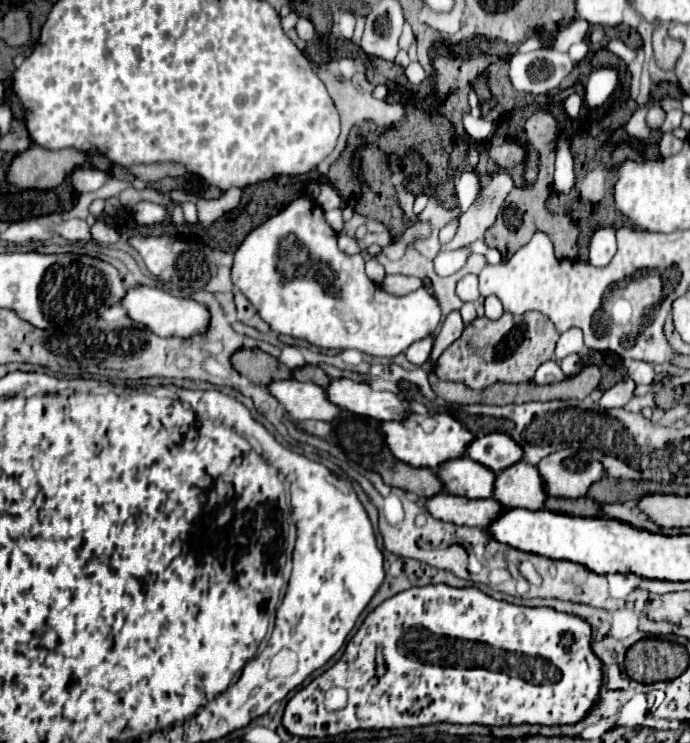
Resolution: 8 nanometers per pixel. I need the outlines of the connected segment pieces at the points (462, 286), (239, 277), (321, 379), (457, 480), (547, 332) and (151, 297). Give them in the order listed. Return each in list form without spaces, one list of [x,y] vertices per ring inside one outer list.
[[[467,275],[462,278],[456,286],[456,294],[463,302],[475,302],[480,297],[478,289],[478,277],[476,275]]]
[[[296,197],[280,213],[252,229],[240,243],[234,255],[232,283],[248,297],[270,329],[280,335],[304,339],[322,349],[358,349],[374,357],[396,357],[404,353],[412,341],[432,335],[440,323],[440,305],[424,287],[404,297],[384,293],[368,279],[364,263],[360,253],[346,255],[338,249],[338,235],[326,223],[318,203],[312,203],[308,197]]]
[[[318,365],[296,367],[294,369],[294,379],[298,379],[298,381],[312,381],[312,383],[316,383],[320,387],[324,387],[324,385],[328,385],[328,381],[332,381],[332,377],[326,375],[324,369],[318,367]]]
[[[470,457],[446,461],[436,469],[438,477],[444,483],[444,489],[452,495],[462,495],[468,499],[488,499],[496,483],[496,473],[476,465]]]
[[[504,313],[496,321],[488,317],[476,317],[464,327],[462,335],[438,357],[434,373],[446,381],[460,381],[470,389],[486,389],[498,381],[530,381],[536,369],[544,361],[552,359],[558,337],[560,333],[552,321],[544,317],[544,313]]]
[[[136,287],[136,289],[128,289],[126,297],[120,301],[120,305],[126,307],[128,315],[146,325],[150,331],[154,331],[160,337],[194,337],[196,333],[206,333],[208,331],[208,321],[210,321],[210,313],[208,307],[194,301],[194,299],[182,299],[182,297],[174,297],[172,293],[164,291],[164,289],[156,289],[156,287]]]

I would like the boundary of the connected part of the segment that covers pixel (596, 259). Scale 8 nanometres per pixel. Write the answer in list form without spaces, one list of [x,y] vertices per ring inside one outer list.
[[[598,227],[590,239],[588,263],[594,267],[604,267],[616,255],[616,231],[612,227]]]

